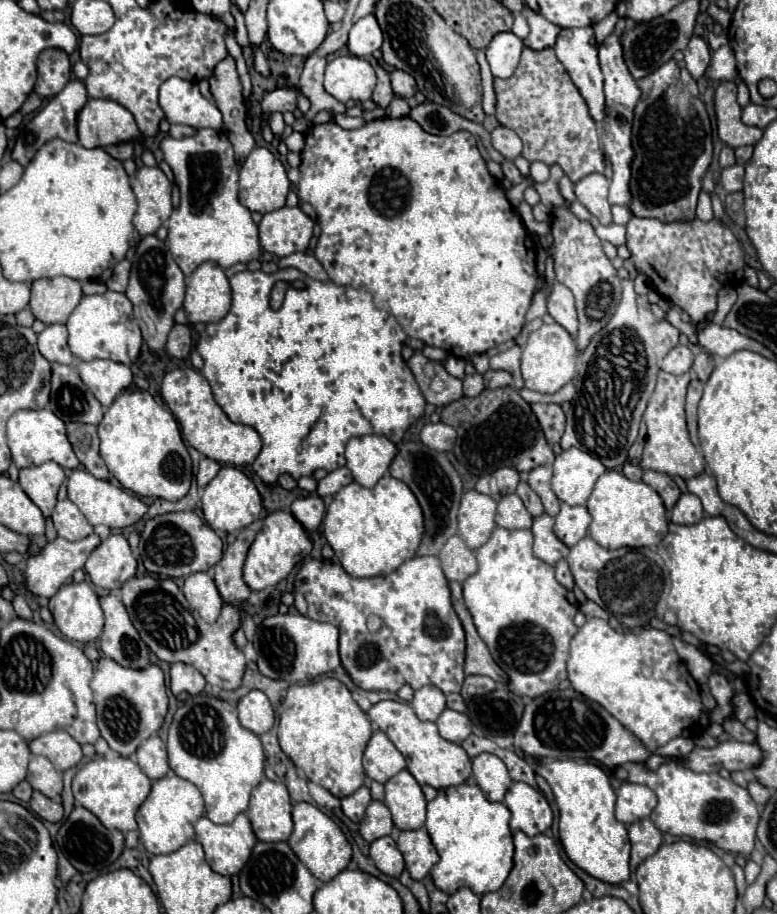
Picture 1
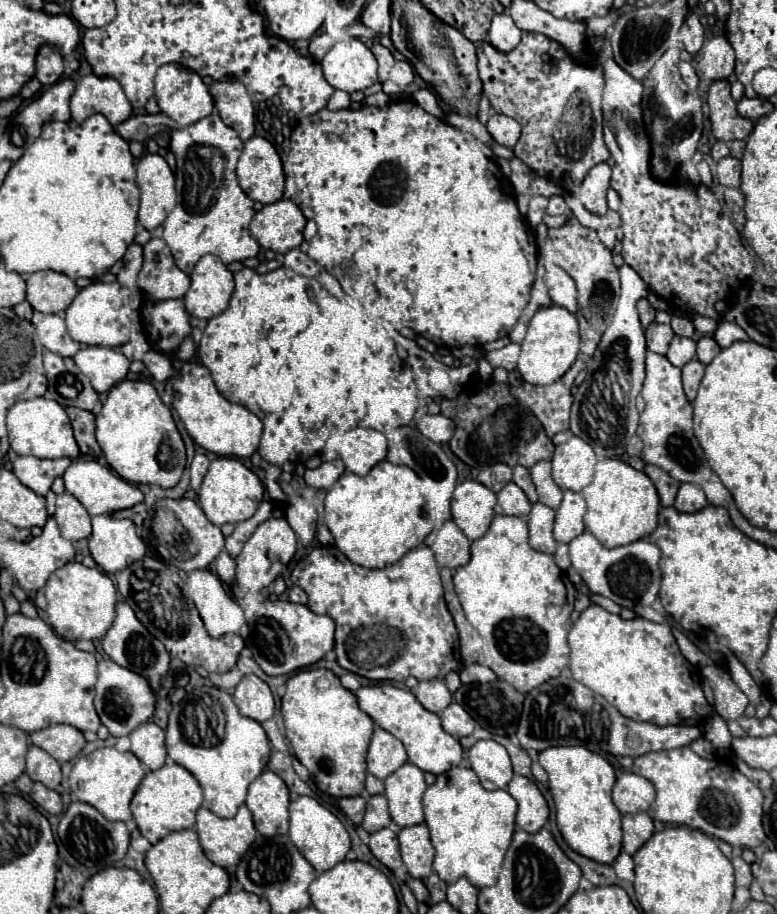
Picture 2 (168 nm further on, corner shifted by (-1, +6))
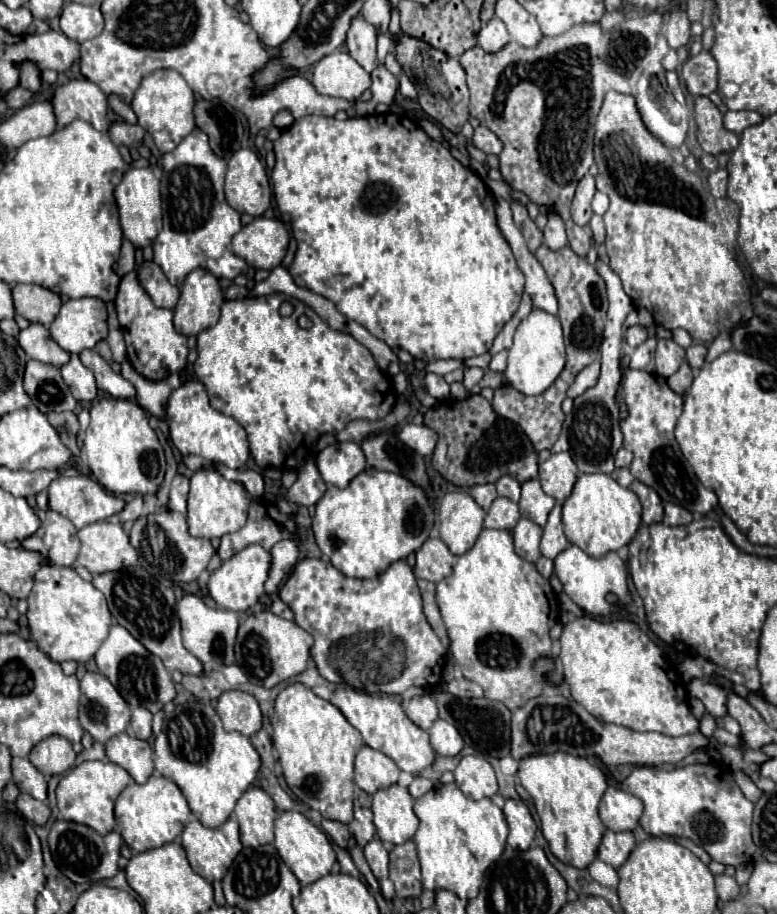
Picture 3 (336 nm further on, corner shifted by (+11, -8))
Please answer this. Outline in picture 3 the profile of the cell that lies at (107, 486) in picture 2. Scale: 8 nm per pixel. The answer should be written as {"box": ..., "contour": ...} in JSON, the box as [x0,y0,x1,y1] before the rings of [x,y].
{"box":[48,474,126,530],"contour":[[[78,474],[78,476],[72,476],[72,478],[60,476],[58,480],[54,480],[50,484],[48,494],[50,494],[50,510],[66,516],[78,530],[92,524],[92,522],[106,520],[106,518],[122,512],[124,506],[126,506],[126,502],[122,498],[118,498],[116,494],[108,494],[96,480],[92,480],[84,474]]]}

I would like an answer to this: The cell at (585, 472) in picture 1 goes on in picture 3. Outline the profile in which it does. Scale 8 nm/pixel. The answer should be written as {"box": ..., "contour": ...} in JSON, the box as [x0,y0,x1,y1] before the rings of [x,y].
{"box":[540,452,578,502],"contour":[[[568,452],[552,454],[546,462],[540,464],[542,490],[548,496],[556,498],[556,502],[564,502],[570,496],[576,476],[578,476],[578,466]]]}

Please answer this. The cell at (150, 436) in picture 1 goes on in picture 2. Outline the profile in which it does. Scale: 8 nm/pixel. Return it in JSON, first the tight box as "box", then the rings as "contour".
{"box":[96,380,186,488],"contour":[[[122,380],[108,392],[108,398],[102,404],[102,410],[96,414],[96,440],[102,448],[102,454],[108,462],[108,466],[120,478],[124,478],[132,484],[150,484],[150,486],[172,488],[180,482],[182,472],[186,468],[186,448],[184,448],[182,436],[178,432],[176,420],[172,416],[172,410],[160,400],[154,386],[148,382],[142,382],[142,380]]]}

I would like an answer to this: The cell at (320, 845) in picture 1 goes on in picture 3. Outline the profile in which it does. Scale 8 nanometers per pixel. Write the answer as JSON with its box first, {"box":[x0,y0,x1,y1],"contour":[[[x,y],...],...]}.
{"box":[274,812,336,884],"contour":[[[278,812],[276,818],[276,840],[274,846],[278,850],[278,854],[282,856],[282,860],[286,862],[286,866],[294,872],[294,876],[300,880],[300,884],[312,884],[316,880],[320,880],[322,876],[326,876],[330,872],[330,868],[336,862],[336,852],[330,844],[330,838],[326,836],[324,830],[316,828],[304,814],[300,812]]]}

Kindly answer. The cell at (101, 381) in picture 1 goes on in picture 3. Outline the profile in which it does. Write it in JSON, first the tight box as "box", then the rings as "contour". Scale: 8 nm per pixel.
{"box":[60,356,98,402],"contour":[[[72,356],[70,362],[66,366],[62,366],[60,370],[62,370],[62,378],[66,380],[70,390],[74,392],[76,400],[92,402],[96,398],[98,386],[96,386],[94,372],[90,368],[86,368],[84,364],[80,364],[78,356]]]}

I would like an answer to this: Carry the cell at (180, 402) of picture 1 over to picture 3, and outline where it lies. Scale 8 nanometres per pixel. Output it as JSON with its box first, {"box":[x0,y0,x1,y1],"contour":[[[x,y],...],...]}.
{"box":[166,380,250,468],"contour":[[[188,380],[176,388],[166,406],[166,424],[170,430],[170,440],[182,452],[182,456],[202,456],[210,464],[224,464],[228,468],[242,468],[250,456],[246,430],[230,416],[214,410],[208,402],[206,388],[198,380]]]}

